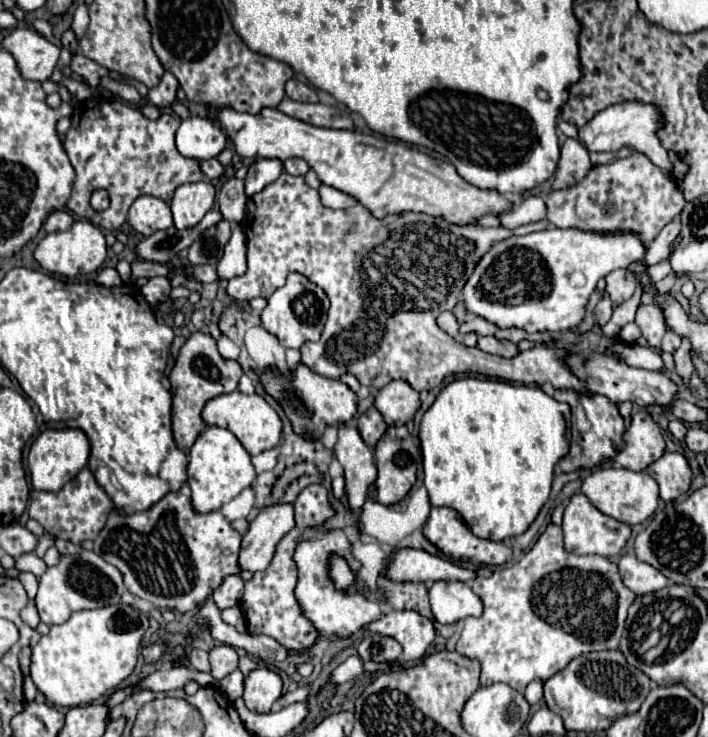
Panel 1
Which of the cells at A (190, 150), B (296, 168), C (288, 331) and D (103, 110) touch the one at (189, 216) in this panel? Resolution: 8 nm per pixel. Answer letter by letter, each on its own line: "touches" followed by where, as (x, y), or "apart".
A: apart
B: apart
C: apart
D: touches (180, 185)

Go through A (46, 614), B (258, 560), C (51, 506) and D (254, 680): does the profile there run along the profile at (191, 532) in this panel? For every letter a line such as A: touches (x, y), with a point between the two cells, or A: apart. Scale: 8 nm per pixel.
A: touches (114, 567)
B: touches (238, 554)
C: touches (103, 525)
D: apart

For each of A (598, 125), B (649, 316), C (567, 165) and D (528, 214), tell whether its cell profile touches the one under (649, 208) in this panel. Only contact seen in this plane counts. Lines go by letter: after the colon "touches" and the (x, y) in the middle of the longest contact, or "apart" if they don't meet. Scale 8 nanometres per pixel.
A: touches (652, 162)
B: apart
C: touches (574, 183)
D: touches (545, 207)

